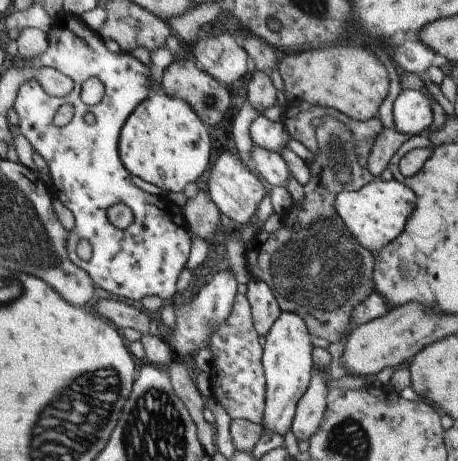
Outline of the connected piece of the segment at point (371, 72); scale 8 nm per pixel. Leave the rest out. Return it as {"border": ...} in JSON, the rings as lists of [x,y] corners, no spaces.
{"border":[[[333,45],[305,53],[295,50],[292,55],[283,57],[278,71],[285,81],[287,99],[301,99],[324,108],[333,107],[359,121],[373,118],[389,91],[389,77],[383,63],[365,47],[355,45]]]}

